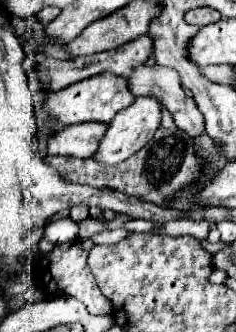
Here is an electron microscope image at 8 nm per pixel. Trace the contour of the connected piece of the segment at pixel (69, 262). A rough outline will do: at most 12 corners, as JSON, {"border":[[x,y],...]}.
{"border":[[80,240],[40,260],[50,294],[78,298],[94,316],[112,312]]}

